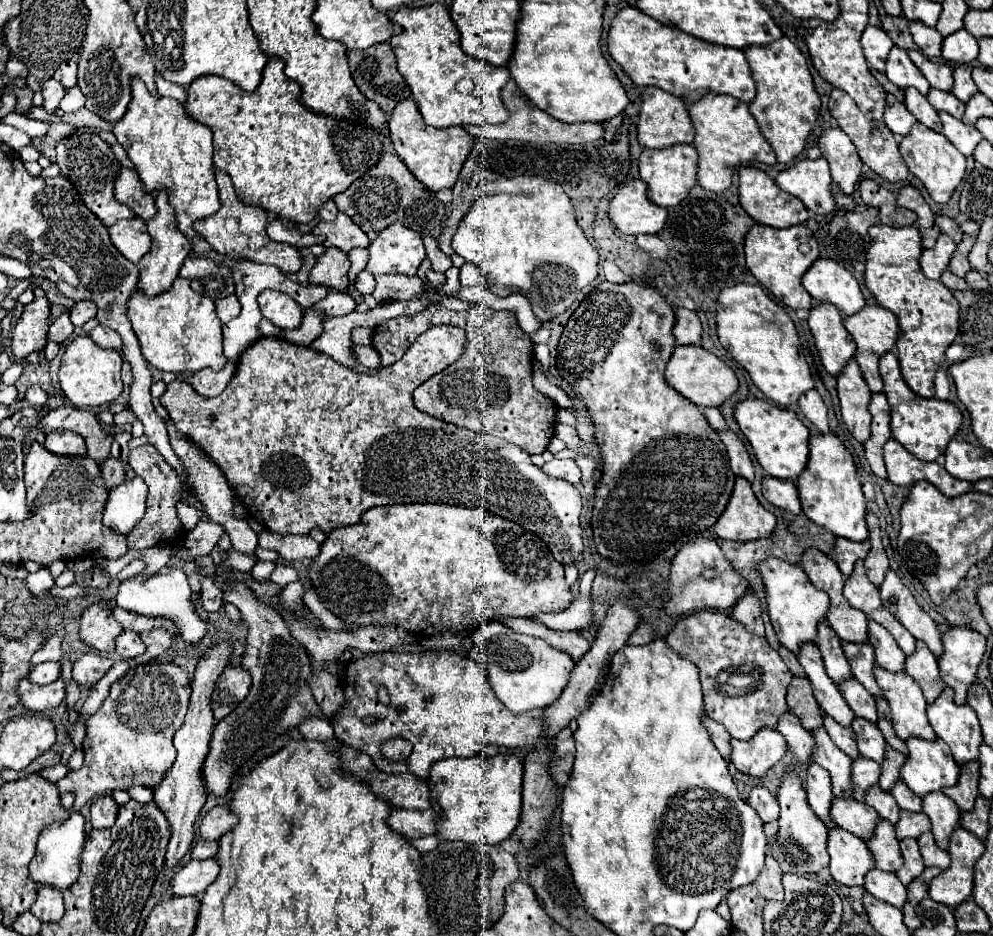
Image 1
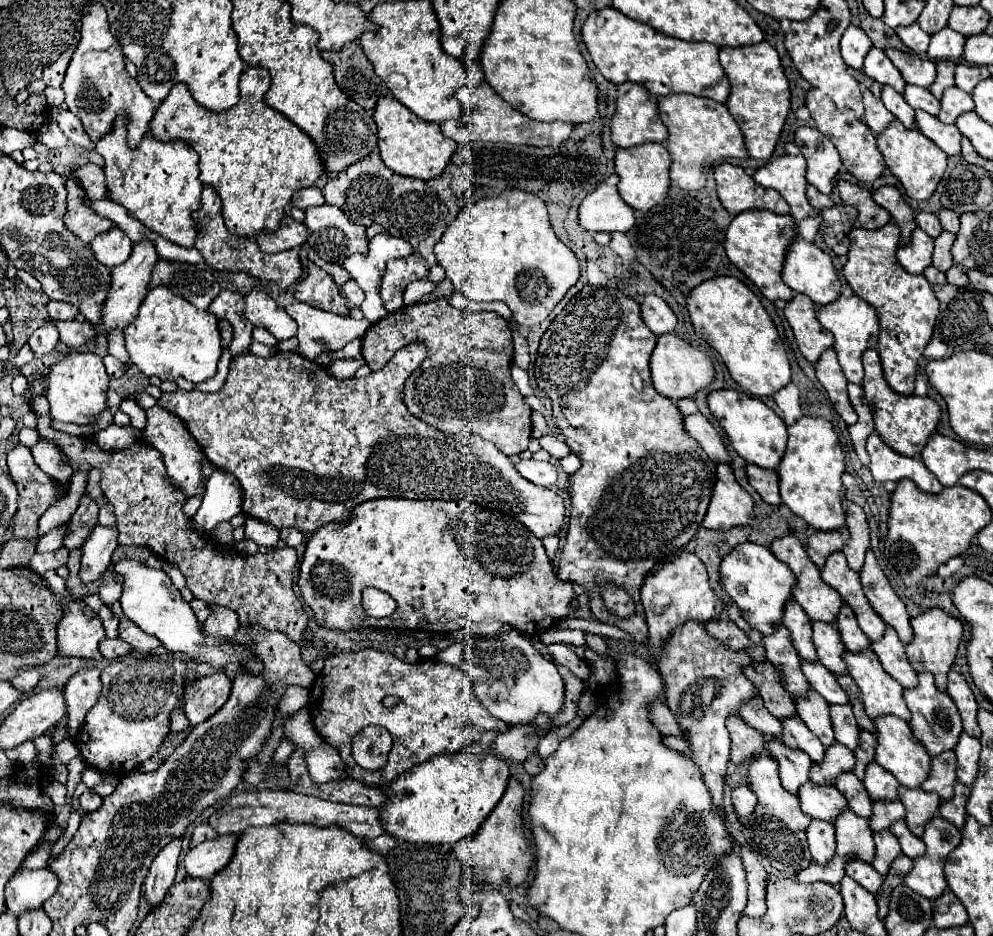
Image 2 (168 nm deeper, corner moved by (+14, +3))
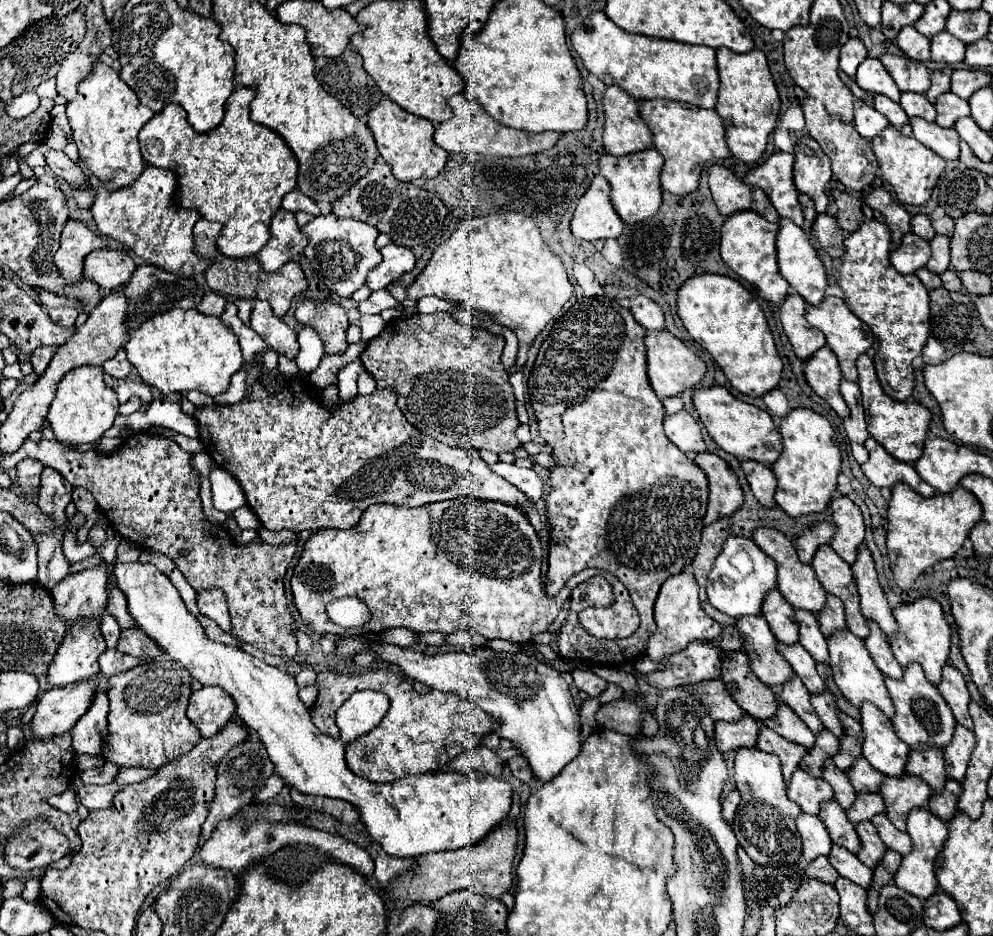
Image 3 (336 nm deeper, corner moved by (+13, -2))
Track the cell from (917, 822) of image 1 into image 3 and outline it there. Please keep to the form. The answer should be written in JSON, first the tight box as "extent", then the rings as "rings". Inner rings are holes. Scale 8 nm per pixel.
{"extent":[847,794,885,824],"rings":[[[857,794],[857,800],[851,810],[847,810],[847,818],[853,824],[871,822],[873,816],[885,814],[885,804],[881,794]]]}

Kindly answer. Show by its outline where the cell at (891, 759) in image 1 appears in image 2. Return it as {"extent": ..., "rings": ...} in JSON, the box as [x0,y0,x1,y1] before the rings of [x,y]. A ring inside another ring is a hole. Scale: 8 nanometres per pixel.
{"extent":[854,729,876,779],"rings":[[[860,729],[860,745],[854,749],[856,755],[856,763],[854,763],[854,773],[858,779],[864,777],[864,767],[874,761],[874,747],[876,747],[876,737],[872,733],[868,733],[866,729]]]}

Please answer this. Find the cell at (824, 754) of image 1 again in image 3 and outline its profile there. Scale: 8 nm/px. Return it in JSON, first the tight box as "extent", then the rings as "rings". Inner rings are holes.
{"extent":[765,700,815,750],"rings":[[[779,700],[777,714],[773,718],[765,720],[765,726],[775,730],[779,736],[783,736],[787,740],[793,740],[795,744],[801,744],[807,750],[813,748],[813,744],[815,744],[815,734],[781,700]]]}

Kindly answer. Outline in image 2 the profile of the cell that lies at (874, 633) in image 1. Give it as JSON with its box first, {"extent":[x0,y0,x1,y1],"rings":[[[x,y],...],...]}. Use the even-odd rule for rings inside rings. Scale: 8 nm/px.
{"extent":[836,603,870,651],"rings":[[[844,603],[838,617],[836,617],[836,629],[840,633],[840,639],[844,641],[848,651],[864,651],[870,647],[870,641],[862,635],[856,617],[852,613],[852,609]]]}

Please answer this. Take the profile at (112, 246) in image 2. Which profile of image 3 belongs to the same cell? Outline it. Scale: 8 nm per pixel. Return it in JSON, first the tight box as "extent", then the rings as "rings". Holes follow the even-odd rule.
{"extent":[85,248,135,290],"rings":[[[103,248],[95,250],[85,258],[85,272],[87,280],[97,282],[103,290],[113,290],[123,286],[131,280],[135,270],[135,262],[123,248]]]}

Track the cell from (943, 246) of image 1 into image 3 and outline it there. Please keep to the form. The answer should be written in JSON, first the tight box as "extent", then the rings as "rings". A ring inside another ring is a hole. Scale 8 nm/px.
{"extent":[891,232,931,274],"rings":[[[909,232],[903,236],[901,246],[891,252],[891,264],[899,274],[915,274],[929,262],[929,256],[931,256],[929,242]]]}

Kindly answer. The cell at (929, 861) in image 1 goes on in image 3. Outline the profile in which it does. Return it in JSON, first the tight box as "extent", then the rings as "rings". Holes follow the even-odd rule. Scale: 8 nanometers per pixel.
{"extent":[873,814,913,856],"rings":[[[885,814],[875,816],[875,818],[873,818],[873,824],[875,824],[875,828],[877,828],[881,840],[885,842],[885,846],[887,846],[889,850],[899,852],[901,856],[907,856],[907,854],[913,850],[913,842],[909,840],[909,834],[897,830]]]}

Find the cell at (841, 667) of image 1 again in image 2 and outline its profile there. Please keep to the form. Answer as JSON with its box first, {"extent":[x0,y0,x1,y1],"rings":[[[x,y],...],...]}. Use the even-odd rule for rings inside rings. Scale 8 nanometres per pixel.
{"extent":[782,601,816,661],"rings":[[[788,601],[782,615],[782,625],[790,631],[790,641],[802,659],[816,661],[816,649],[812,647],[812,621],[796,601]]]}

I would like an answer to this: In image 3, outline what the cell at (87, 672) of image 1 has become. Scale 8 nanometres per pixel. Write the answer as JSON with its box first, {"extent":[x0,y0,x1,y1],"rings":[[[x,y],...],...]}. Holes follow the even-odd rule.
{"extent":[71,692,107,754],"rings":[[[97,692],[91,700],[89,710],[77,720],[77,724],[71,728],[73,736],[73,750],[77,754],[101,754],[101,740],[107,734],[107,694]]]}

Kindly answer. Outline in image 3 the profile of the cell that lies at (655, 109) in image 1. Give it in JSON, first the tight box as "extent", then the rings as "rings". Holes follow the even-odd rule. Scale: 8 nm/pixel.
{"extent":[603,86,653,156],"rings":[[[609,86],[603,94],[603,146],[613,156],[627,156],[653,146],[653,134],[639,114],[639,102],[623,88]]]}

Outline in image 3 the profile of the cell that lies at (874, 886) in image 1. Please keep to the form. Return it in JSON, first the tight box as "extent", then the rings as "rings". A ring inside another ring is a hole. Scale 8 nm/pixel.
{"extent":[829,846,873,888],"rings":[[[833,846],[831,854],[829,854],[829,862],[833,864],[833,868],[847,880],[855,882],[861,888],[869,888],[871,880],[873,880],[873,870],[865,868],[865,864],[861,864],[857,860],[855,854],[849,854],[845,848],[841,846]]]}

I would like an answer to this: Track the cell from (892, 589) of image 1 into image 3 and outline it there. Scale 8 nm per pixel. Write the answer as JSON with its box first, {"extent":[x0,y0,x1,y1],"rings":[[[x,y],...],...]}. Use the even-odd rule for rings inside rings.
{"extent":[851,546,897,636],"rings":[[[867,546],[859,548],[859,556],[851,568],[853,568],[853,578],[861,596],[863,616],[867,620],[877,622],[887,636],[893,636],[893,632],[897,632],[897,620],[893,620],[893,610],[879,584],[877,568]]]}

